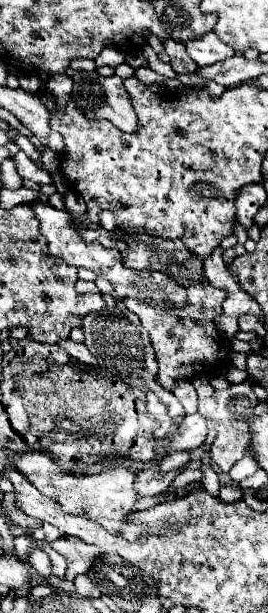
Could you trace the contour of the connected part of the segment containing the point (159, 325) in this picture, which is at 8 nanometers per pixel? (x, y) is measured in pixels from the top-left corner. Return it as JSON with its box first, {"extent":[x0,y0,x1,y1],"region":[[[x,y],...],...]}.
{"extent":[30,201,230,391],"region":[[[42,201],[30,203],[30,209],[34,209],[34,215],[40,221],[40,233],[46,237],[48,249],[52,255],[62,257],[68,265],[90,269],[96,275],[108,279],[116,291],[116,297],[126,305],[126,309],[130,309],[140,317],[144,329],[148,329],[150,333],[150,341],[156,353],[156,361],[160,369],[156,375],[156,381],[166,391],[172,391],[176,381],[182,377],[192,379],[198,375],[206,375],[208,369],[224,363],[230,345],[226,341],[226,347],[224,347],[224,339],[220,337],[212,321],[212,317],[222,315],[220,305],[226,297],[224,291],[212,287],[206,279],[180,287],[172,277],[166,277],[160,271],[126,269],[116,249],[106,249],[96,241],[86,243],[72,229],[72,223],[66,211],[58,211]]]}

